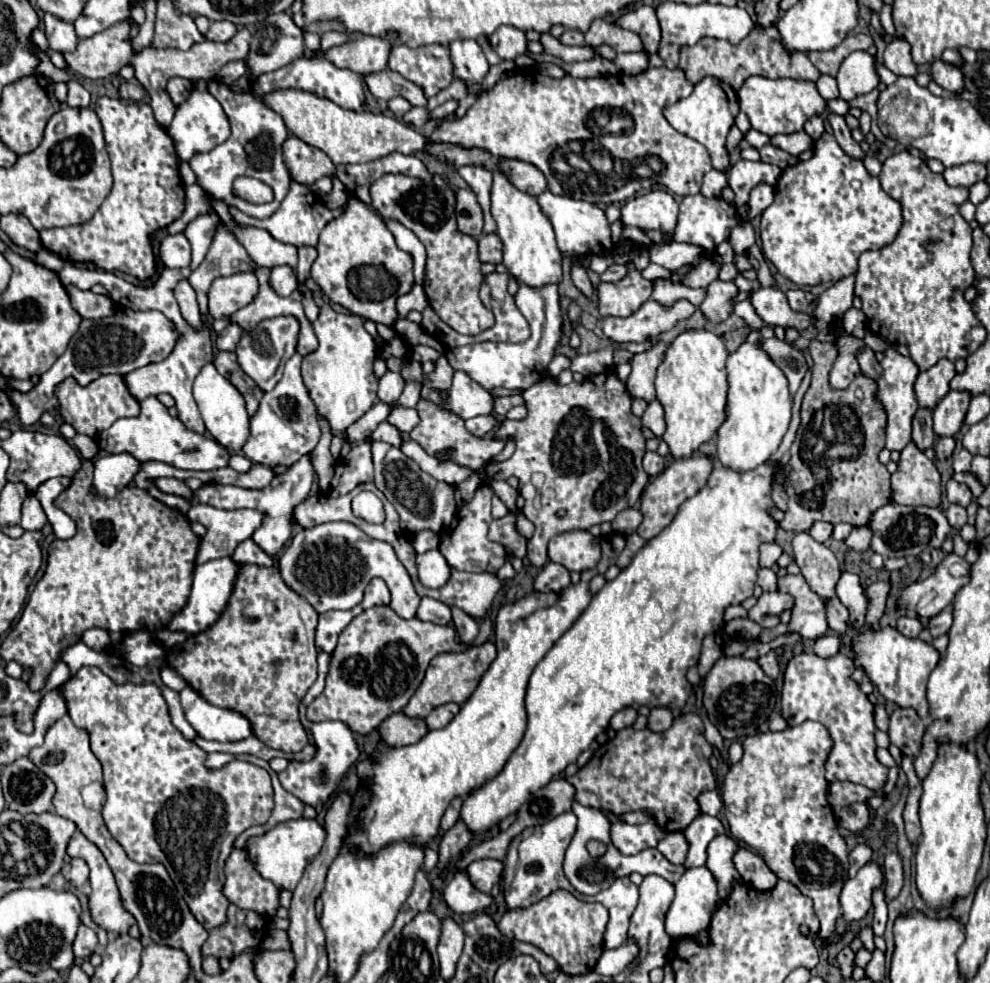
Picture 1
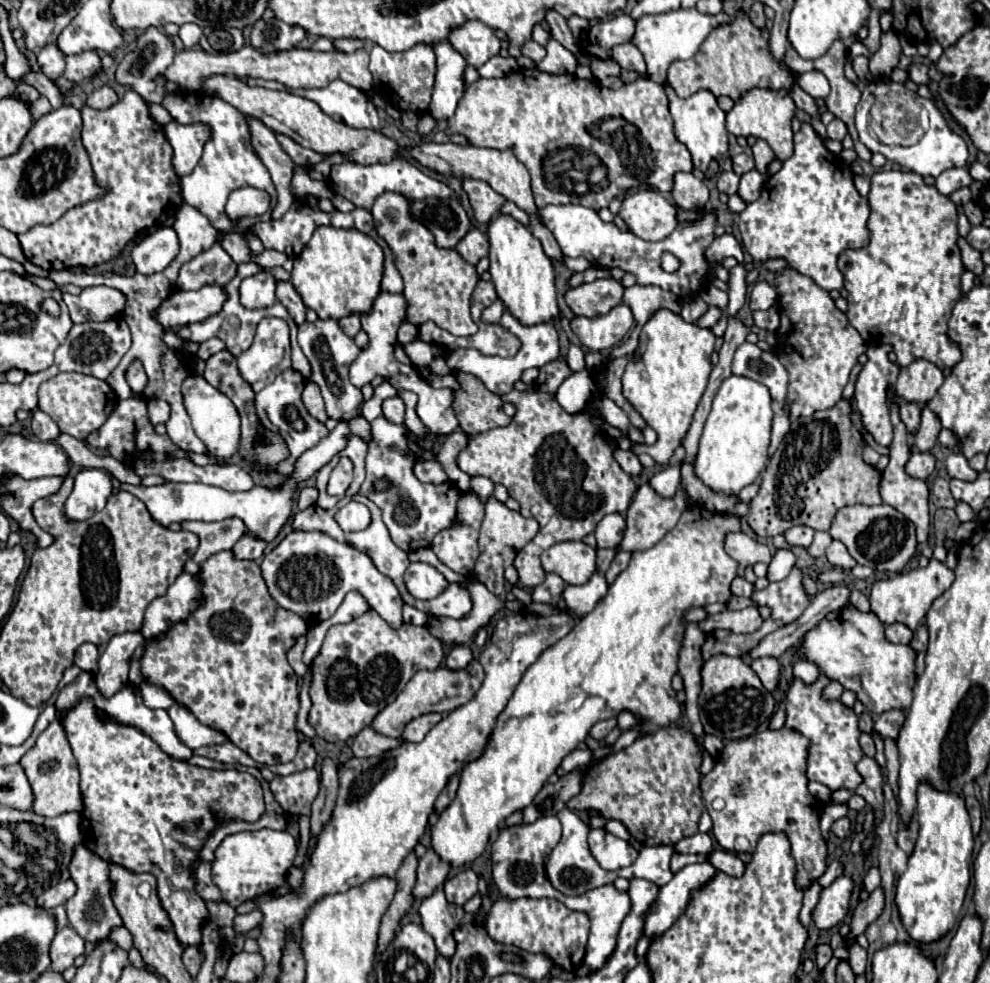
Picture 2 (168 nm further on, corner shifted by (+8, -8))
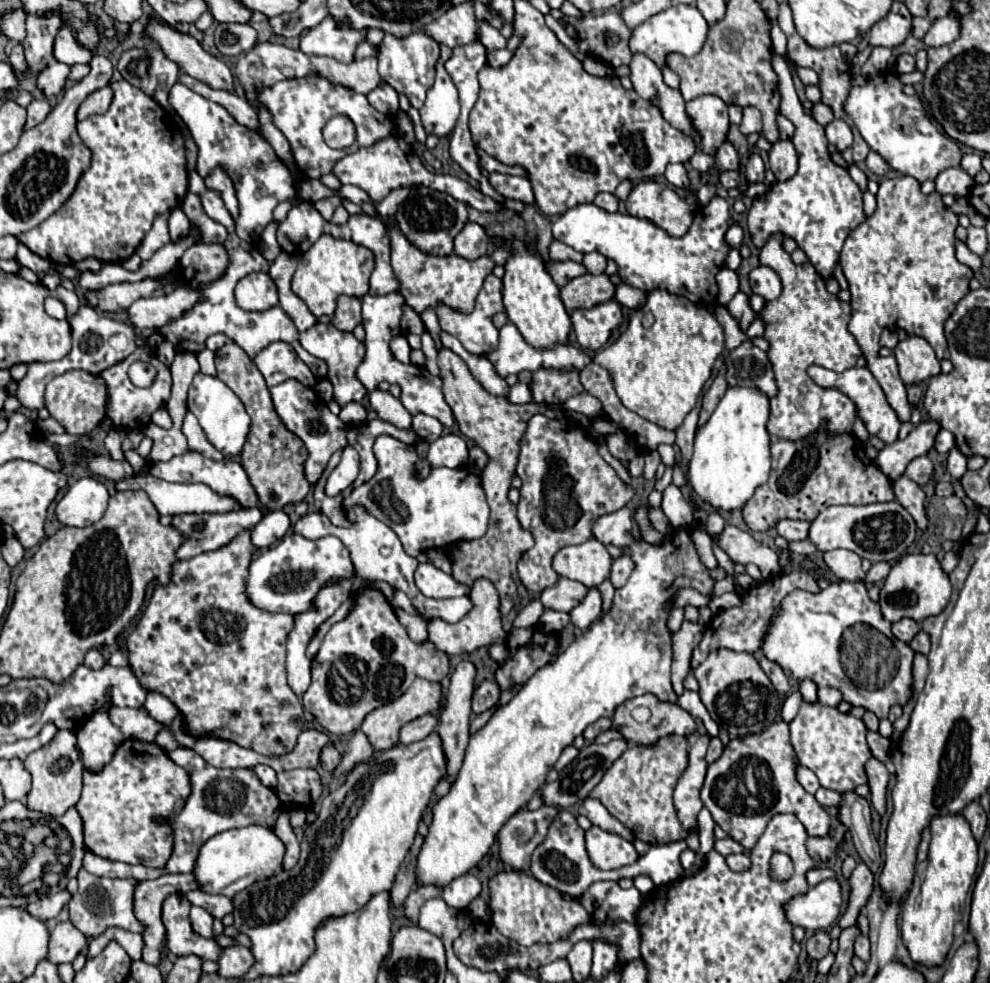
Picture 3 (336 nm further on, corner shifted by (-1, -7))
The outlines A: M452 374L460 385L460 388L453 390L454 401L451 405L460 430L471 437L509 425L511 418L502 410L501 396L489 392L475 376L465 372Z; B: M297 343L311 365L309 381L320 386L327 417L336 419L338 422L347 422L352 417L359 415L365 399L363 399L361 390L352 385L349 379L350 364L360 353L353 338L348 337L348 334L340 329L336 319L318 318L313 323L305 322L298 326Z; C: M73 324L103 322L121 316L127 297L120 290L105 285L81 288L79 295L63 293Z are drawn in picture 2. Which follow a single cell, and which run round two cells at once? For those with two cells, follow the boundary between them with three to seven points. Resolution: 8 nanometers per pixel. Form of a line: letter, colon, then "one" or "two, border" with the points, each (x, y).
A: one
B: one
C: one

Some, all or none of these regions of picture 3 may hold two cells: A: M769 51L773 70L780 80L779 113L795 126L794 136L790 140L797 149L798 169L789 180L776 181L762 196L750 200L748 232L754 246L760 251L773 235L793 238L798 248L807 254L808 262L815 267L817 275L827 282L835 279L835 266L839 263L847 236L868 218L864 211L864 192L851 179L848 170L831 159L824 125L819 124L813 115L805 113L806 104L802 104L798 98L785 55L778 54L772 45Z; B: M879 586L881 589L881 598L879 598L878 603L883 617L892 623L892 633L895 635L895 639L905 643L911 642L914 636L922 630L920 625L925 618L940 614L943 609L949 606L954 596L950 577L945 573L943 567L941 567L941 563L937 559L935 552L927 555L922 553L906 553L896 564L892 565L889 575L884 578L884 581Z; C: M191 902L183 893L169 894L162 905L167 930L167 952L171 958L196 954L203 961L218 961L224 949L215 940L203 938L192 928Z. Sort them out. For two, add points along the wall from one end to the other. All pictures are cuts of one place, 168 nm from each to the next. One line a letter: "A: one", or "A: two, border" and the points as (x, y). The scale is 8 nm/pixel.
A: one
B: two, border (892, 623), (906, 616), (920, 624)
C: one

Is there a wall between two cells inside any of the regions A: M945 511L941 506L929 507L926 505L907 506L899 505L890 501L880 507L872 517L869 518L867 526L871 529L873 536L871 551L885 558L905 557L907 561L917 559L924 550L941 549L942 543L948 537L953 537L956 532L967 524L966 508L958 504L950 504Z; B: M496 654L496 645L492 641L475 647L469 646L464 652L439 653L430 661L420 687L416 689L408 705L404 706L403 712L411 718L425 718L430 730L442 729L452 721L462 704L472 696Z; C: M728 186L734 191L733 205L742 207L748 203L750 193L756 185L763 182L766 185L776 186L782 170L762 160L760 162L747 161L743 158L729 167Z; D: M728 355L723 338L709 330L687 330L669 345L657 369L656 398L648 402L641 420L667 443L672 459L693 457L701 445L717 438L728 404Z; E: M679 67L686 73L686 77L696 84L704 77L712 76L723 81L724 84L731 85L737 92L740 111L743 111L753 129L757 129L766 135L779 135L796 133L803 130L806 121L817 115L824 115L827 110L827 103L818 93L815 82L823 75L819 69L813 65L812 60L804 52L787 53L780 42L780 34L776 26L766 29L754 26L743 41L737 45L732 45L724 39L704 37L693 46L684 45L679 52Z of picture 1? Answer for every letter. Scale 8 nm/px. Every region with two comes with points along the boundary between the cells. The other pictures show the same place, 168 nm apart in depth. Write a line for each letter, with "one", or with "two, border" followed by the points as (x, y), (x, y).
A: two, border (945, 511), (944, 514), (948, 522), (957, 531)
B: two, border (461, 705), (458, 702), (445, 702), (436, 706), (424, 717)
C: one
D: two, border (656, 397), (664, 413), (665, 428), (661, 436)
E: two, border (814, 82), (791, 77), (767, 78), (753, 75), (737, 92)

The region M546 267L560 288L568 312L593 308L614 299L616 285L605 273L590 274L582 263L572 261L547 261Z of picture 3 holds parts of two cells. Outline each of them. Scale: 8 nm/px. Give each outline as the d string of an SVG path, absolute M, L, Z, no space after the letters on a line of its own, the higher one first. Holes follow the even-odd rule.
M547 261L546 267L549 271L549 274L553 277L555 284L558 288L564 288L570 280L577 279L579 276L585 276L588 274L587 268L583 266L582 263L565 261Z
M585 274L570 280L560 289L560 296L568 312L577 309L589 309L609 302L615 296L616 285L607 274Z

